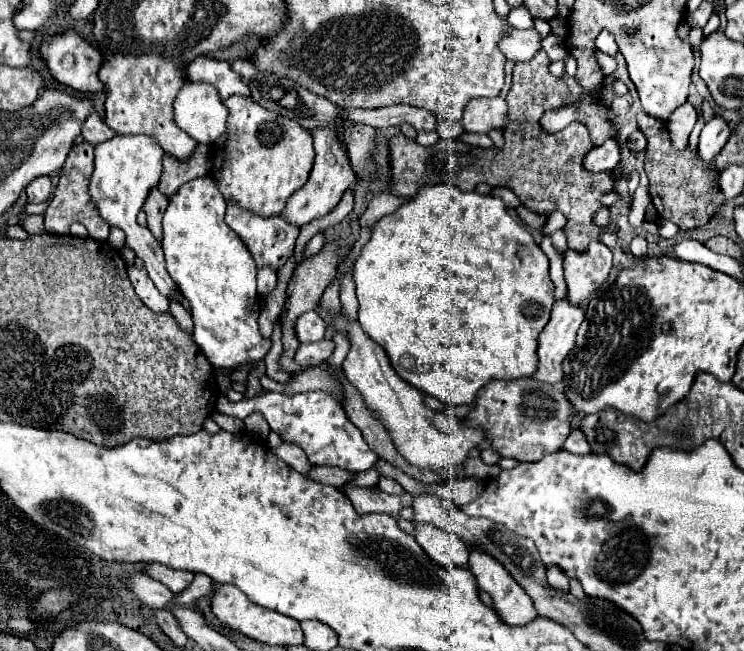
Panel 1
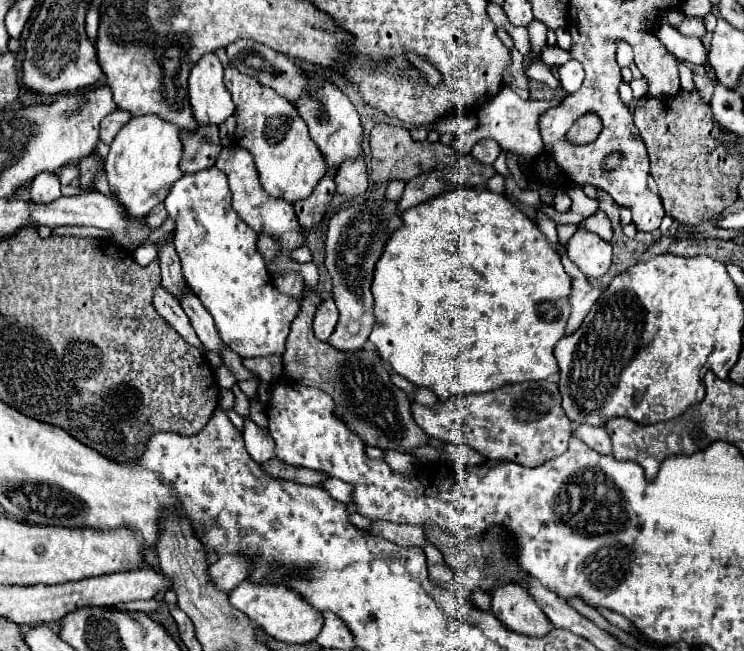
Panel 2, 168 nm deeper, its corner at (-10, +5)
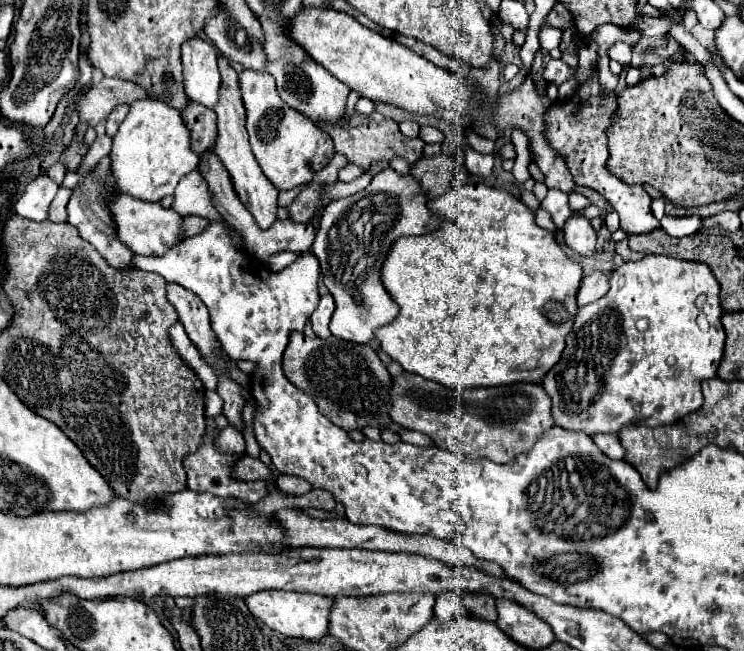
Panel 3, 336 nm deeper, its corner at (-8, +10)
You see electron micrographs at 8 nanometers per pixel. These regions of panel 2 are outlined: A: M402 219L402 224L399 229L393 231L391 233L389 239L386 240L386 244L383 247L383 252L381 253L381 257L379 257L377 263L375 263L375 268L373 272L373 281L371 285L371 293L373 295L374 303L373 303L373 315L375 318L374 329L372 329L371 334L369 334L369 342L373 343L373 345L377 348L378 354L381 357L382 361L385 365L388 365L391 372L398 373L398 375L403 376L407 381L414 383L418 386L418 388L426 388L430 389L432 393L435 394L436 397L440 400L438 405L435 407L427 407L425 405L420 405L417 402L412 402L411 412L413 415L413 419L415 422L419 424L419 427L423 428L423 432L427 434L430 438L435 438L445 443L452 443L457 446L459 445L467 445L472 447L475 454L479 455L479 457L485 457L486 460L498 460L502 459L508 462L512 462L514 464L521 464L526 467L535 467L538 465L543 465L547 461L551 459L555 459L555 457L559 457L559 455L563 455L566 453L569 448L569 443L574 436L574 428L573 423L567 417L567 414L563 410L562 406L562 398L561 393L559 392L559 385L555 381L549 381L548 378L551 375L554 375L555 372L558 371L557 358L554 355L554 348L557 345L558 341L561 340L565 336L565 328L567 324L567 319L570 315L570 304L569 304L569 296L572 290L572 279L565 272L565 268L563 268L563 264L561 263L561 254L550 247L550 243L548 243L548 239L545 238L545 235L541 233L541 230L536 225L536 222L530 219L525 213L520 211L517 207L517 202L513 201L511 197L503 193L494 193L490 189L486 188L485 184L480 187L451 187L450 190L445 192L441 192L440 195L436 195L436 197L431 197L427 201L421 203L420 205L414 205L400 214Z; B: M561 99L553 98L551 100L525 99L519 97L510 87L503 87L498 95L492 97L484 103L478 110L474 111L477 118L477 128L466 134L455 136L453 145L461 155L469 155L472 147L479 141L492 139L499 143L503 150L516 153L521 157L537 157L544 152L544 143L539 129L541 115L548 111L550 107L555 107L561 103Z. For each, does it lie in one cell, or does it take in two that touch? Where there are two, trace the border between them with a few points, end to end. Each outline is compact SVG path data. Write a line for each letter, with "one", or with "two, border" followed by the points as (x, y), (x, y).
A: two, border (547, 379), (507, 382), (491, 390), (459, 394), (440, 402)
B: one

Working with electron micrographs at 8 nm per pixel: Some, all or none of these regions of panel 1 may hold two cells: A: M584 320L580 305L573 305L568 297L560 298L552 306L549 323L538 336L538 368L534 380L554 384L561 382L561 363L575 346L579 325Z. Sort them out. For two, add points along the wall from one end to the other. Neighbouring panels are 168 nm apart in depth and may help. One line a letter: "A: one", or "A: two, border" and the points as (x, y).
A: one

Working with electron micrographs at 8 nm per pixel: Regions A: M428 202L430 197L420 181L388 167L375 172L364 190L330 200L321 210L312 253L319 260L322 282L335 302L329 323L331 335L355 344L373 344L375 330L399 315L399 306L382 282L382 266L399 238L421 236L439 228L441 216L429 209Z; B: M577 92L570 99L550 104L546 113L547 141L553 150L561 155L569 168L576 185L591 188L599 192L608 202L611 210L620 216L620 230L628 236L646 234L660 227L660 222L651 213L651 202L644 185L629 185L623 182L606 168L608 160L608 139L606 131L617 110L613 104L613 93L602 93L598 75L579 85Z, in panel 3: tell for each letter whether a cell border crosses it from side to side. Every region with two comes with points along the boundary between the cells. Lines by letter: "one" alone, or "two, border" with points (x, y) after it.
A: one
B: one

